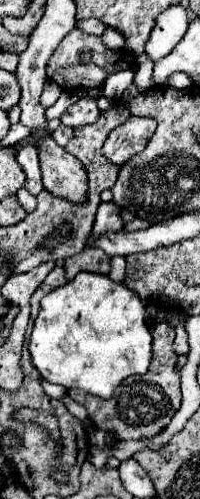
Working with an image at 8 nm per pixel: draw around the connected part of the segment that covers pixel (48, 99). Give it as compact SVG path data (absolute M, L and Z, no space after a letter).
M46 81L46 85L44 85L44 91L42 91L42 95L40 95L40 103L44 105L44 107L50 107L50 105L54 105L54 101L60 97L60 93L62 93L62 87L60 85L54 85L54 81Z

